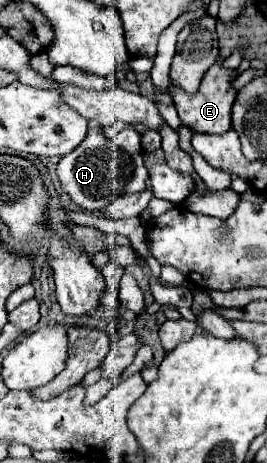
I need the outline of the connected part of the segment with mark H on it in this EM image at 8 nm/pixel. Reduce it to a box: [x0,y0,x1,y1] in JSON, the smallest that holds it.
[56,126,148,210]

